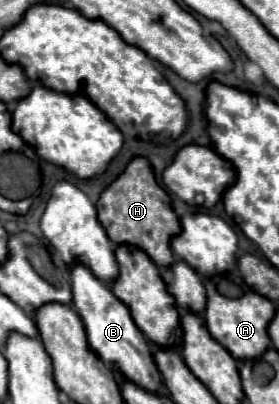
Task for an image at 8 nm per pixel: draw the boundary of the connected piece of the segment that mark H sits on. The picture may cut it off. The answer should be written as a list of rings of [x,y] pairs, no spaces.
[[[136,156],[128,162],[126,170],[100,194],[100,198],[96,202],[96,210],[98,210],[98,220],[102,222],[106,234],[112,242],[116,242],[116,244],[134,244],[140,250],[144,250],[158,266],[170,266],[170,262],[174,260],[174,254],[170,250],[170,238],[180,232],[180,222],[178,222],[178,216],[172,210],[170,196],[156,184],[154,172],[152,172],[150,162],[146,158]]]

